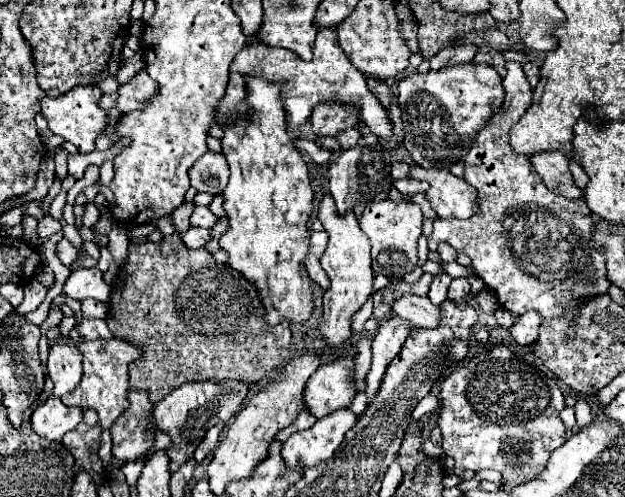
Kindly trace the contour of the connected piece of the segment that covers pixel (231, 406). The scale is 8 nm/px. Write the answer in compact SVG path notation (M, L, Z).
M224 380L224 382L186 382L184 386L172 390L162 402L152 410L152 426L156 430L168 432L172 438L172 448L166 450L170 456L170 472L176 472L184 462L188 462L204 438L204 434L216 426L216 422L230 422L248 398L250 384Z

